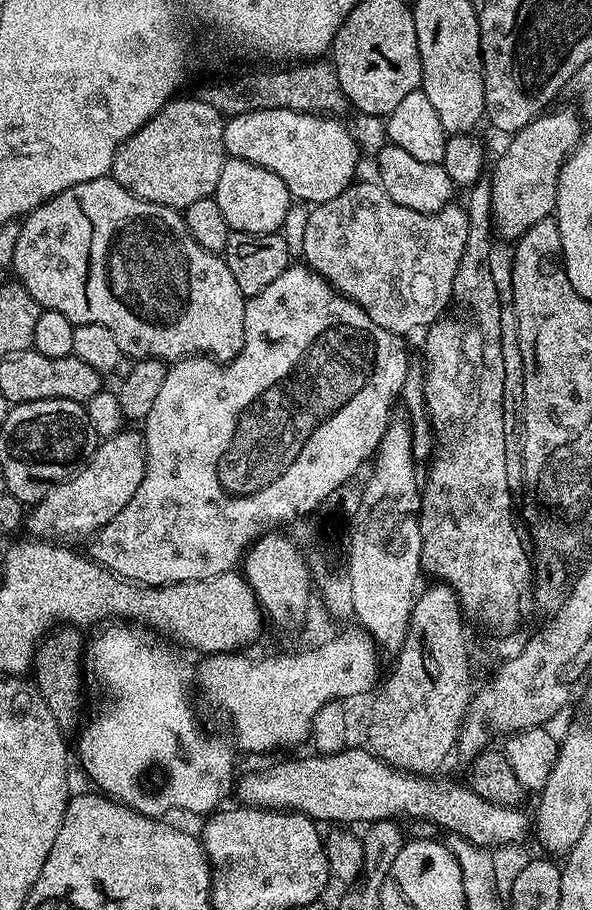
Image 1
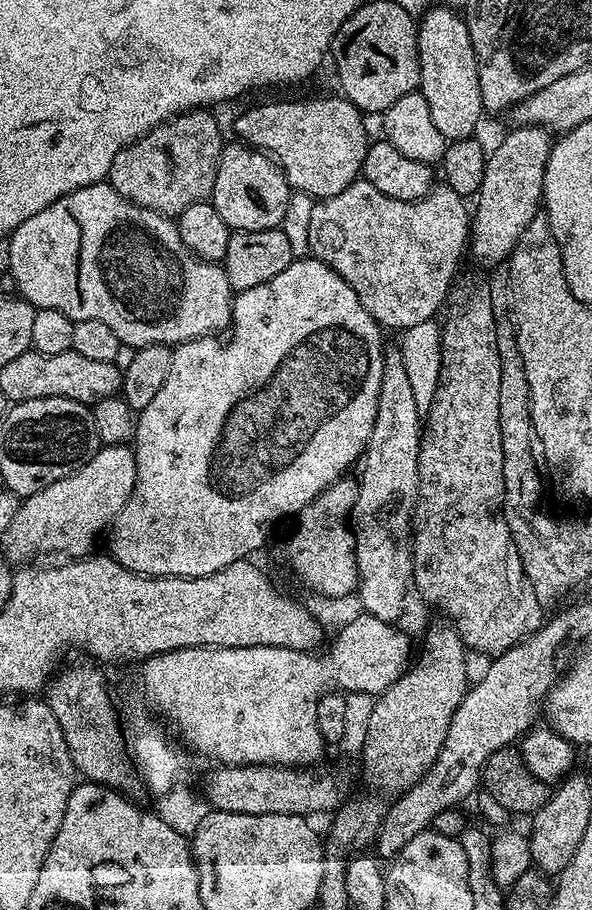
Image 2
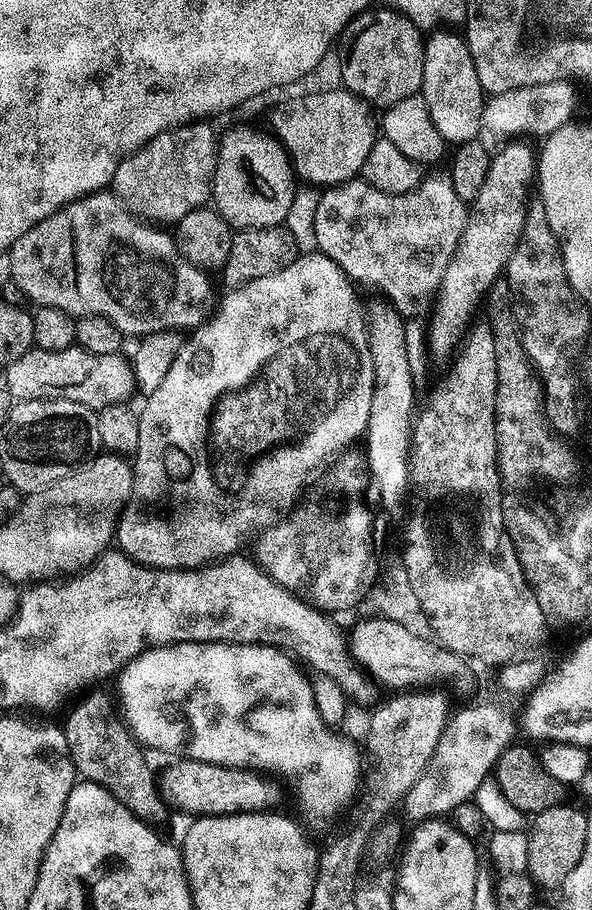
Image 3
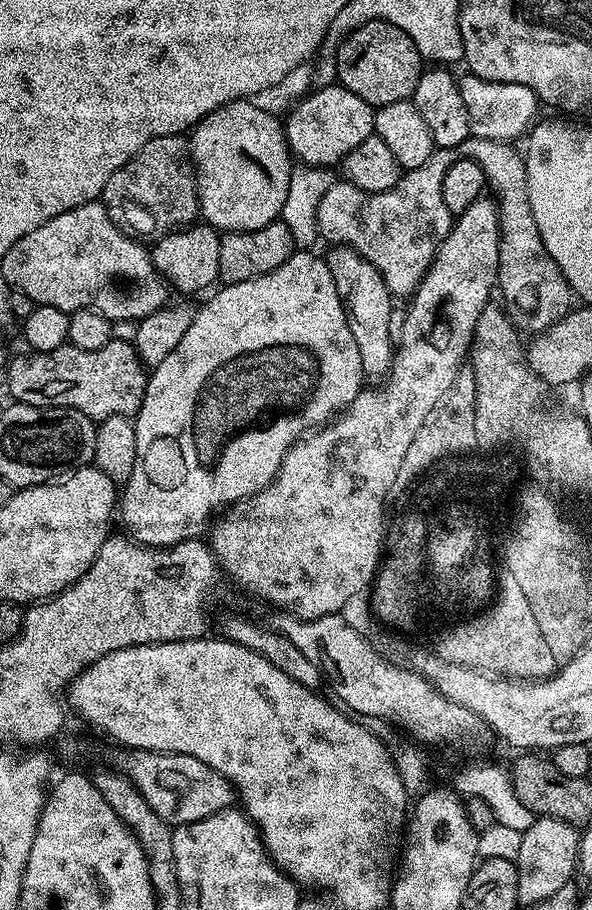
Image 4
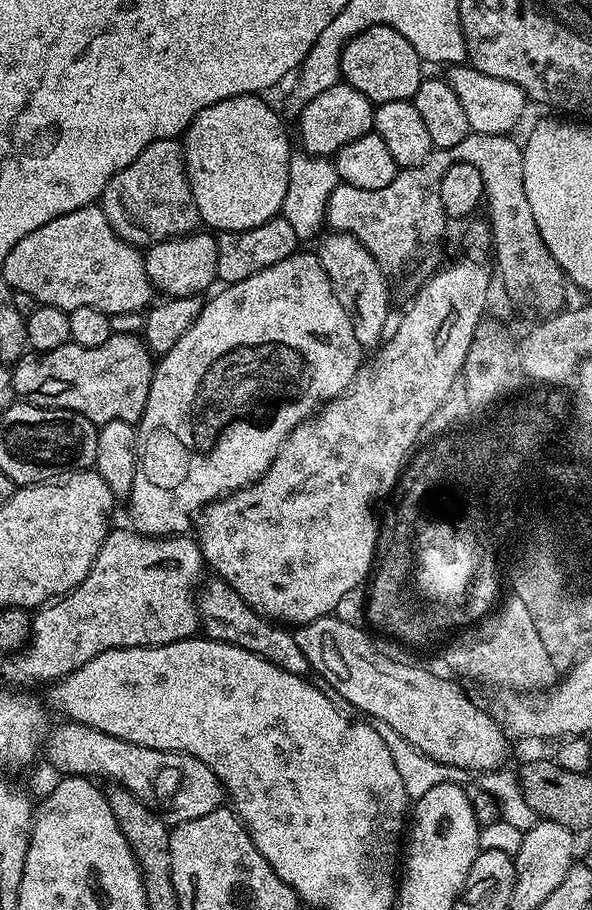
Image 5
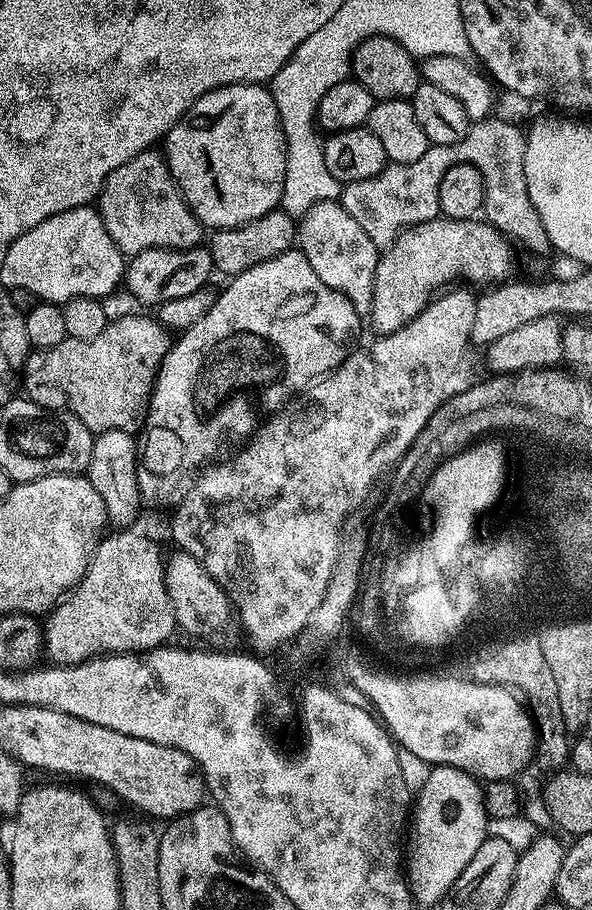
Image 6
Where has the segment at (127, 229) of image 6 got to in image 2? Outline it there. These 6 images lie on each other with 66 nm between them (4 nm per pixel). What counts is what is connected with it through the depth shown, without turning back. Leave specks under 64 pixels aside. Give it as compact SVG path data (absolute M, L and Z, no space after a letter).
M208 110L184 112L150 130L142 139L127 144L114 158L107 183L133 204L173 218L178 218L186 206L208 200L214 190L222 151L220 124L210 113Z

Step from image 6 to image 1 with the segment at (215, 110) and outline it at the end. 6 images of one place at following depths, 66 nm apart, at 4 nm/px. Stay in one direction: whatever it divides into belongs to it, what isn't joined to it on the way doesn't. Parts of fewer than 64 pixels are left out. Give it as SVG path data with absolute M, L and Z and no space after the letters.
M225 159L222 178L218 178L215 200L222 218L226 218L232 232L280 232L290 207L290 195L286 183L276 173L264 169L254 162Z

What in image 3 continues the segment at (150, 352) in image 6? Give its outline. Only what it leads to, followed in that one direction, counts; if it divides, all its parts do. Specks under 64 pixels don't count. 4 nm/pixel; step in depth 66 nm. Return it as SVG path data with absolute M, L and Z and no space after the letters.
M33 346L26 354L14 360L12 365L2 373L2 384L16 402L65 400L78 402L93 410L131 401L131 396L137 395L138 392L136 375L127 355L124 356L120 352L90 354L79 346L57 352L47 352Z

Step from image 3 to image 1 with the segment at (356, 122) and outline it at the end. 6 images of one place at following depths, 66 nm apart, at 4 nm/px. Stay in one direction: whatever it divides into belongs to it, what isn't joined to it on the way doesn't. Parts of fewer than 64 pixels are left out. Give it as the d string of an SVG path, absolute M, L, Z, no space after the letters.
M274 107L273 110L250 111L248 114L231 116L225 121L224 150L233 159L254 162L255 165L278 174L286 183L288 193L295 201L315 206L342 194L356 178L354 174L360 151L351 129L338 120L340 119L334 116L278 107Z

